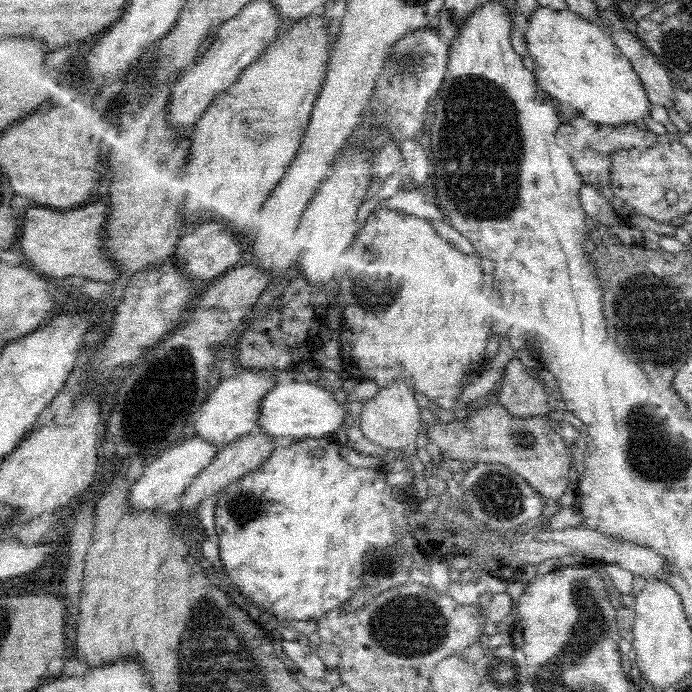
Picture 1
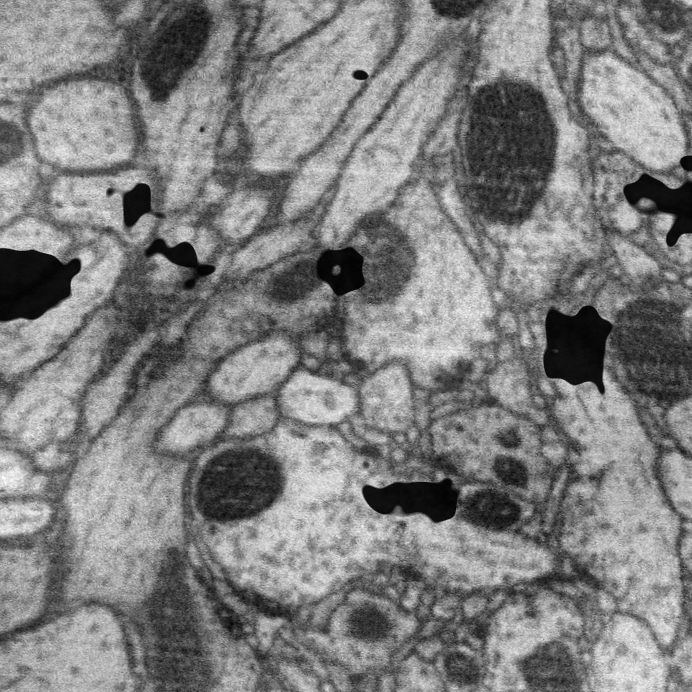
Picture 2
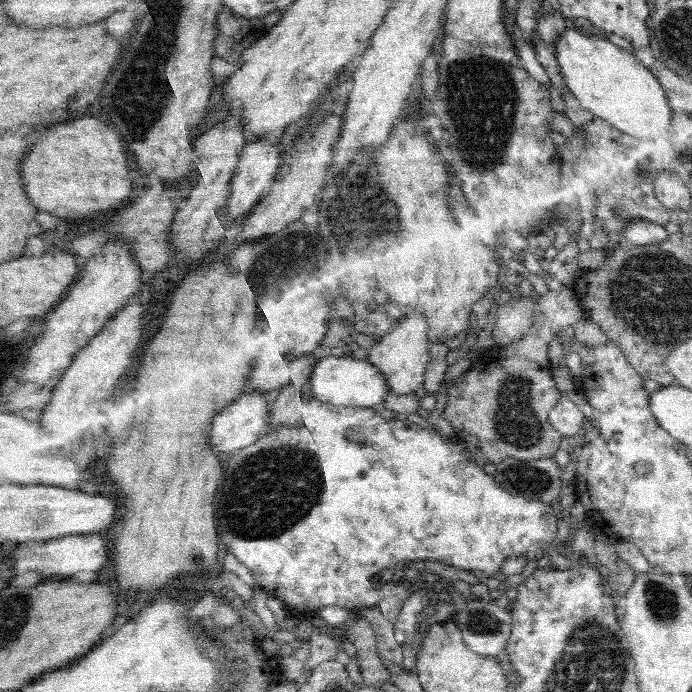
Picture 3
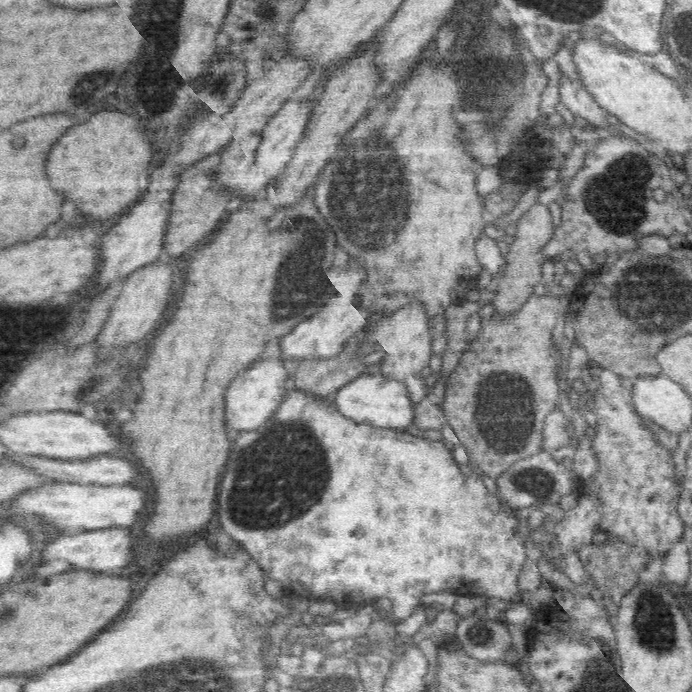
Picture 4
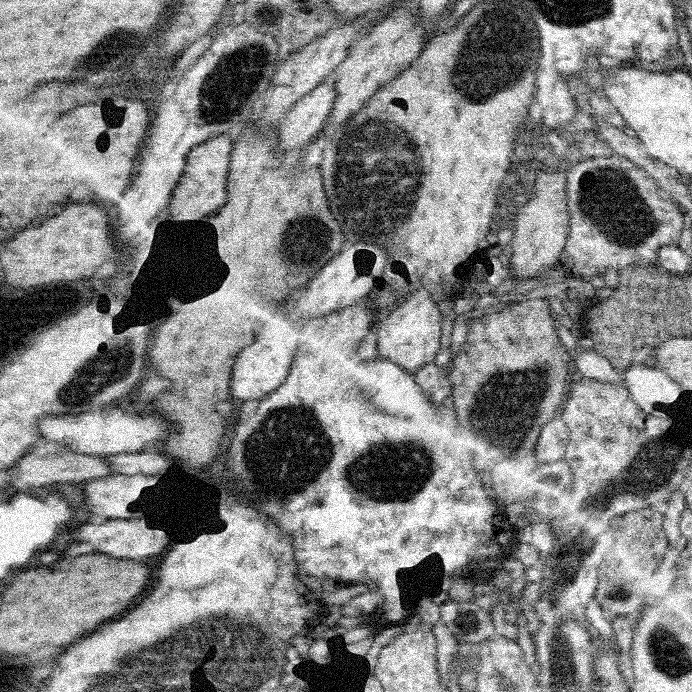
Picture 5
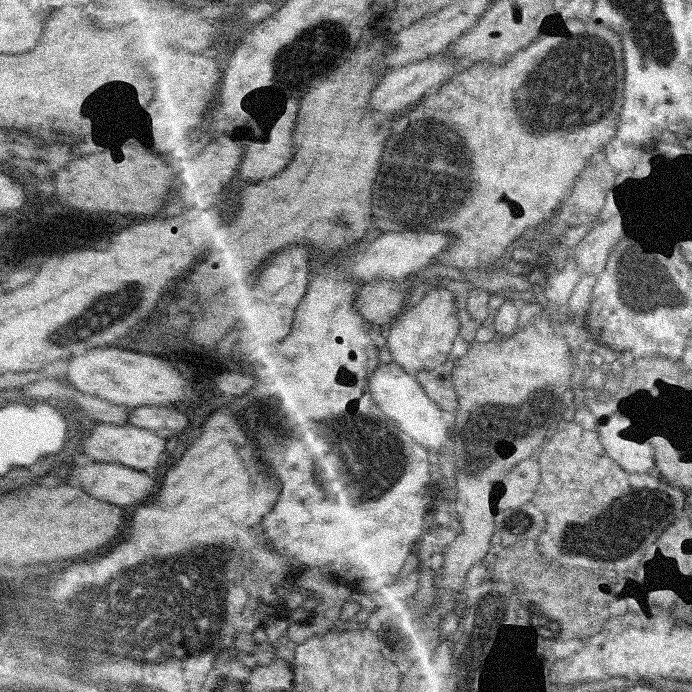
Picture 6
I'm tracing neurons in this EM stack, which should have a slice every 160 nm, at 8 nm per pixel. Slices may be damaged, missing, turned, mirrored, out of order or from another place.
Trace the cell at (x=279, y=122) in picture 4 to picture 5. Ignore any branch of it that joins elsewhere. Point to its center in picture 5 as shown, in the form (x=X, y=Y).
(x=302, y=125)

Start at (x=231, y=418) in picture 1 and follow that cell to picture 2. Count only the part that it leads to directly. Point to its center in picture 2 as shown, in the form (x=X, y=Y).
(x=260, y=367)

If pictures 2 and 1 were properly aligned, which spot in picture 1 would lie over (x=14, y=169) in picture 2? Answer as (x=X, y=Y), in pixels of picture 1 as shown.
(x=3, y=207)

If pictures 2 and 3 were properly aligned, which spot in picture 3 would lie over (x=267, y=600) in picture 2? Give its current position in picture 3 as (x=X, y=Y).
(x=303, y=617)

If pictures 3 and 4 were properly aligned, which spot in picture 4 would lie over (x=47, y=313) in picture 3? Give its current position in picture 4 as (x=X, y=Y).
(x=55, y=308)

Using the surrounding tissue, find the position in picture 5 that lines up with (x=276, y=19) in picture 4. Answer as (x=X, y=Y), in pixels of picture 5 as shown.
(x=278, y=25)

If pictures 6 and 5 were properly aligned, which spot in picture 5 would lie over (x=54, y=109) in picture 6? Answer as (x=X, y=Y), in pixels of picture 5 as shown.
(x=7, y=182)

